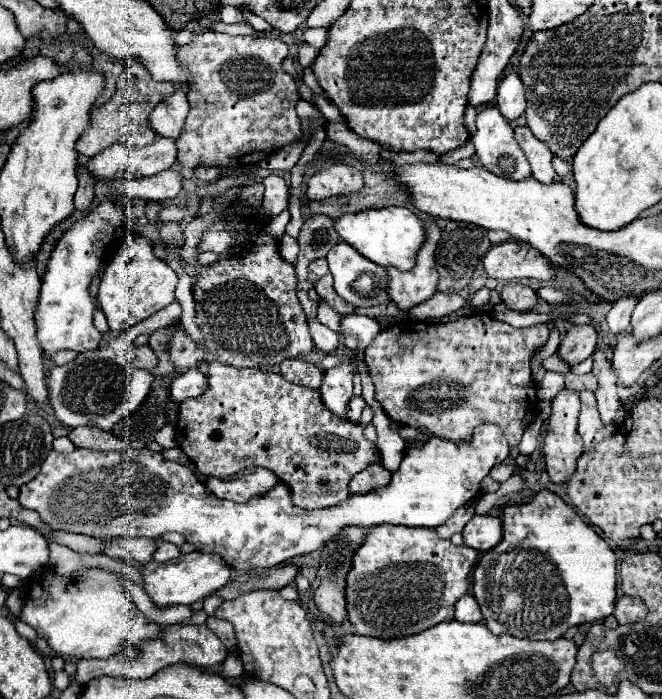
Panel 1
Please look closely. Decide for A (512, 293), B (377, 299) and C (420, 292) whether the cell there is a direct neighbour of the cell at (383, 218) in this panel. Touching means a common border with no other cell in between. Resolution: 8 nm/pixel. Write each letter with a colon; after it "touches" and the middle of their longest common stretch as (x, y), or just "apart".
A: apart
B: touches (363, 255)
C: touches (414, 256)

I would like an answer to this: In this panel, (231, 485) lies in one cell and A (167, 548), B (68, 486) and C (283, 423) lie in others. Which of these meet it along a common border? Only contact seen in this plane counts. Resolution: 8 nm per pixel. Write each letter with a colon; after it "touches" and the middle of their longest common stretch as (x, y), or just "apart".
A: apart
B: touches (232, 500)
C: touches (243, 471)

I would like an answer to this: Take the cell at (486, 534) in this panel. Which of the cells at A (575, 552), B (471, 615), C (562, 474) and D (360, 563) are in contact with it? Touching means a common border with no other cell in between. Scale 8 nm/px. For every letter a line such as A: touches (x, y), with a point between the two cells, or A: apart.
A: touches (500, 538)
B: apart
C: apart
D: touches (472, 548)

